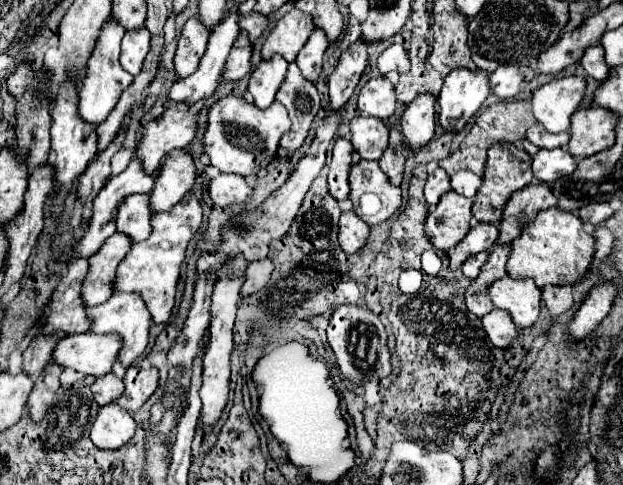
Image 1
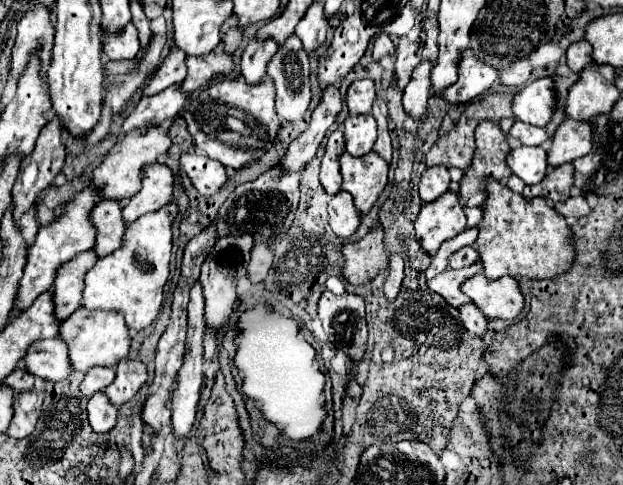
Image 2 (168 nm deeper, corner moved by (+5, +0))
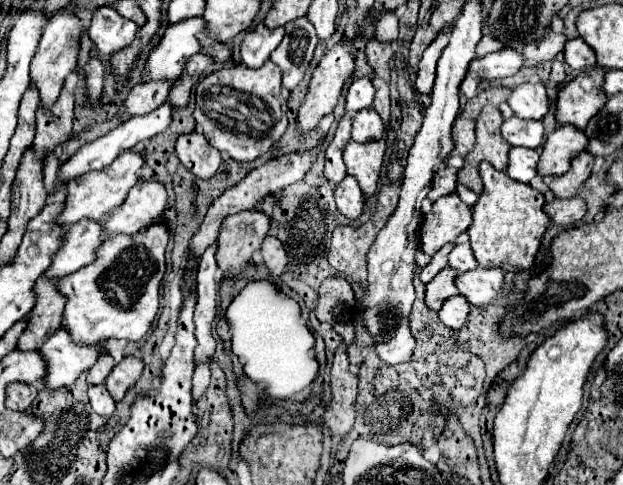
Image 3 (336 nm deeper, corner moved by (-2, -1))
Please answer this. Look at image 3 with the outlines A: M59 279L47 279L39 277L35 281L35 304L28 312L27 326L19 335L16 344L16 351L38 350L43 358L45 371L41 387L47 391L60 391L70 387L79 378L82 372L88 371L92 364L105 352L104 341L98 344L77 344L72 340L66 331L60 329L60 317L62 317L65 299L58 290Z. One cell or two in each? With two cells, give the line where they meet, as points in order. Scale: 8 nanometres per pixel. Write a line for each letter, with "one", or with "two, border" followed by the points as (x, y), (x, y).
A: two, border (59, 329), (57, 328), (52, 332), (38, 349)

